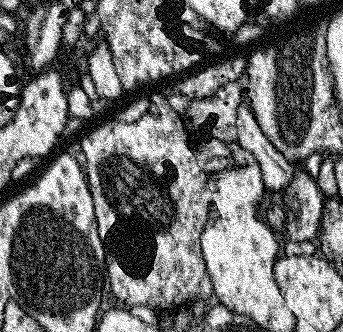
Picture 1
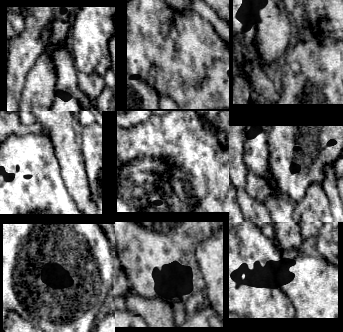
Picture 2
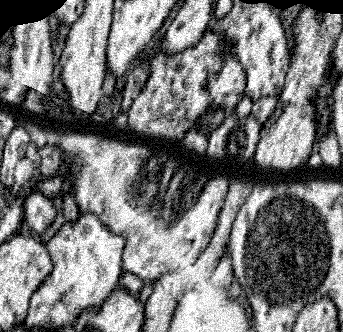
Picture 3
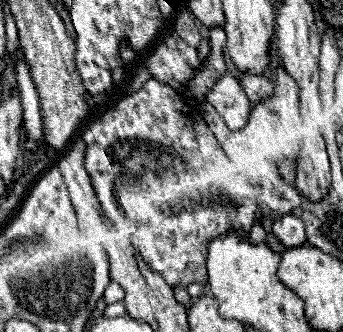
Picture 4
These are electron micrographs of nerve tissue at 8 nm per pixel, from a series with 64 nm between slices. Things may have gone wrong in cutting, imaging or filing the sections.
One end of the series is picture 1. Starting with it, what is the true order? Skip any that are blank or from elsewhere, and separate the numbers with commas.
1, 2, 3, 4

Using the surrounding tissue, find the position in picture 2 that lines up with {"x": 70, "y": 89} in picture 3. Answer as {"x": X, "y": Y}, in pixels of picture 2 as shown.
{"x": 286, "y": 51}

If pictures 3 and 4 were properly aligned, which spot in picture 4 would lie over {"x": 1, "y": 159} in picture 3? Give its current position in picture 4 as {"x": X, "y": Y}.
{"x": 330, "y": 175}

